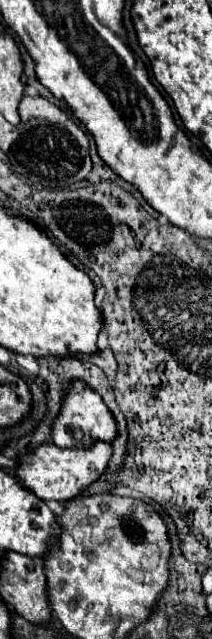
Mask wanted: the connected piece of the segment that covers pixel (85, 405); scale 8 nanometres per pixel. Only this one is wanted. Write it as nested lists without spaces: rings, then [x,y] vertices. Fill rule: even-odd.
[[[74,382],[74,386],[68,390],[68,396],[64,400],[62,412],[58,414],[54,426],[52,426],[52,440],[58,448],[92,448],[96,442],[112,444],[118,436],[118,424],[108,410],[108,406],[102,402],[102,398],[86,388],[86,384]]]

